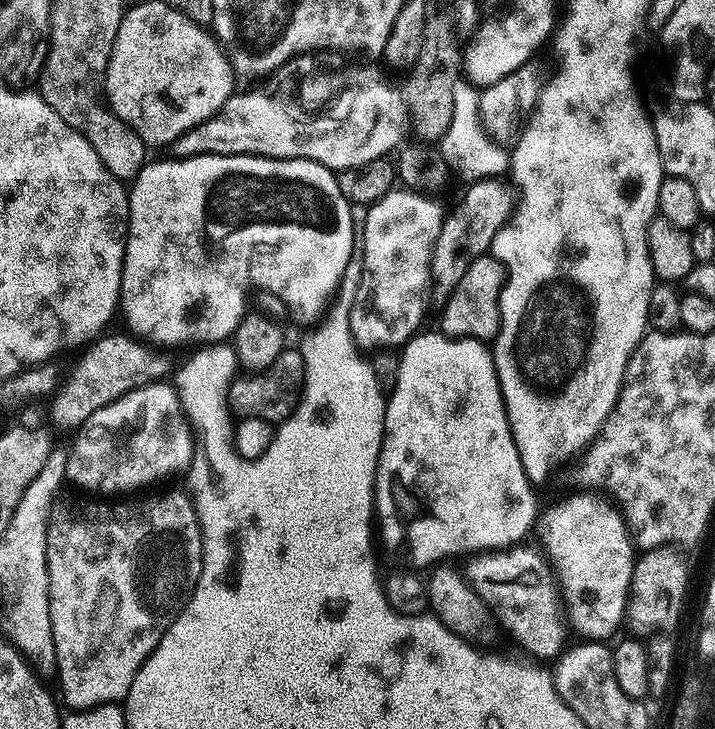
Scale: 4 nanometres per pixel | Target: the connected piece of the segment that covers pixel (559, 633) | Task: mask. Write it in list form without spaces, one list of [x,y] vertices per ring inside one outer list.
[[[513,546],[473,555],[469,559],[472,561],[468,564],[466,579],[484,600],[485,607],[500,628],[504,627],[530,655],[537,656],[532,658],[552,662],[566,647],[566,624],[562,619],[558,589],[545,557],[535,547],[524,547]]]

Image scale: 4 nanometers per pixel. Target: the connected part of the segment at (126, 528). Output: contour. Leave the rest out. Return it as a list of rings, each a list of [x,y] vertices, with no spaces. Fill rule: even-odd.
[[[187,491],[164,492],[161,496],[152,496],[149,500],[136,500],[133,504],[124,502],[96,502],[84,508],[84,520],[75,516],[68,508],[57,507],[48,523],[48,545],[46,560],[49,572],[49,610],[53,624],[54,650],[57,652],[57,673],[60,680],[60,692],[64,695],[67,707],[72,710],[97,708],[100,704],[114,704],[123,701],[130,686],[148,655],[158,646],[162,634],[174,622],[177,614],[186,606],[192,596],[194,586],[202,574],[202,534],[196,507]]]

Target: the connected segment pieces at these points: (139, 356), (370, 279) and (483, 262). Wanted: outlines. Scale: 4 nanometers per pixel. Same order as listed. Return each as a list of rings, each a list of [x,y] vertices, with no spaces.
[[[101,335],[79,353],[76,365],[68,372],[68,377],[59,381],[50,397],[52,403],[52,424],[67,434],[75,433],[102,406],[122,398],[122,394],[132,392],[147,384],[163,381],[168,372],[168,360],[159,351],[150,349],[148,344],[139,342],[131,335]]]
[[[398,188],[368,206],[364,230],[363,272],[349,316],[350,334],[358,349],[396,350],[421,331],[420,322],[424,318],[423,308],[424,304],[426,308],[430,284],[429,262],[432,260],[433,244],[441,232],[444,217],[444,209],[434,201],[436,200],[423,193]]]
[[[491,254],[479,256],[462,274],[462,282],[454,286],[450,298],[439,313],[439,331],[453,338],[491,341],[500,329],[500,291],[504,289],[506,273],[503,264]]]

